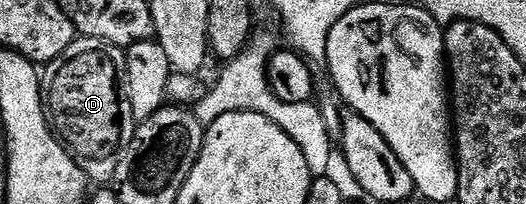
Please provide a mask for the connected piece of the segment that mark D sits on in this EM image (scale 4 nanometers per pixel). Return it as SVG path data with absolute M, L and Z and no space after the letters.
M78 37L40 76L40 96L52 131L68 155L96 185L115 180L120 157L134 137L138 120L130 109L126 51L106 41Z

